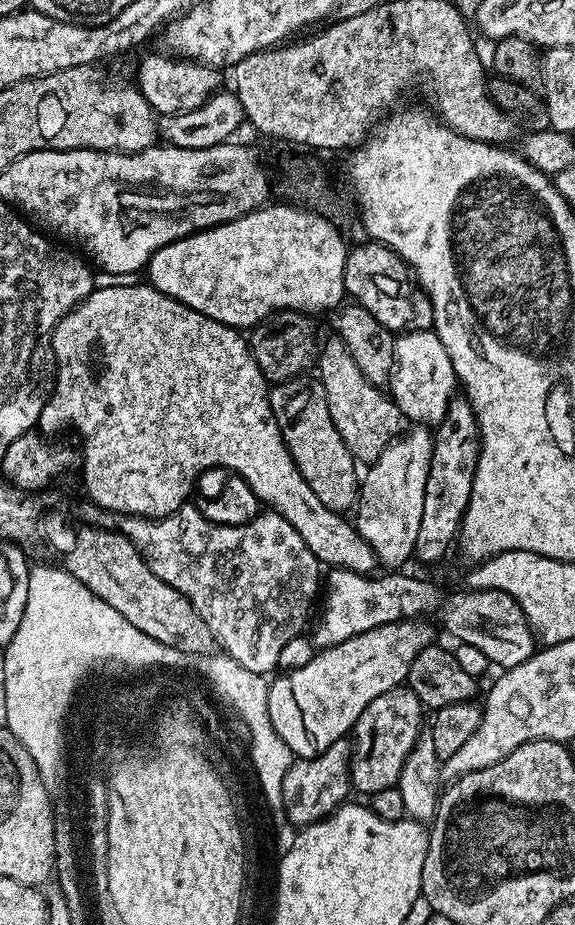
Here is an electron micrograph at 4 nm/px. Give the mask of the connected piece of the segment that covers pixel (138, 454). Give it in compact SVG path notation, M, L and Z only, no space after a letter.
M137 282L132 285L110 285L108 287L93 287L83 302L76 305L67 316L62 317L58 326L50 337L52 343L52 356L56 359L56 385L52 388L52 397L40 409L38 428L41 433L56 432L67 424L73 424L80 431L84 439L84 488L88 491L91 502L97 508L108 509L114 513L128 513L131 516L145 516L150 520L161 520L165 516L172 515L178 509L189 503L188 495L196 484L196 479L207 468L229 468L229 473L242 477L254 490L254 494L260 499L261 505L267 506L271 511L281 515L282 518L294 526L294 530L302 536L310 553L320 561L321 565L335 568L349 568L351 572L372 574L377 571L378 561L374 550L360 537L360 532L351 519L345 518L341 513L330 510L318 502L314 490L302 478L294 458L288 453L282 434L278 430L278 422L274 418L274 410L270 406L270 381L258 370L258 362L254 362L252 349L248 347L248 341L237 329L214 318L207 317L192 310L190 306L160 293L148 282Z

